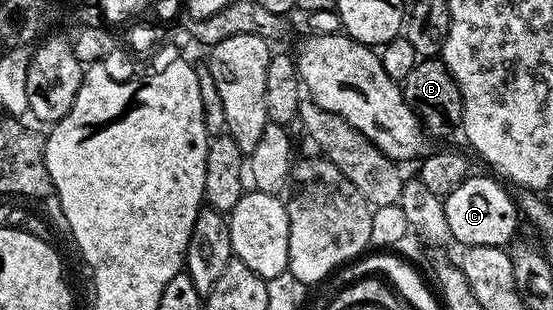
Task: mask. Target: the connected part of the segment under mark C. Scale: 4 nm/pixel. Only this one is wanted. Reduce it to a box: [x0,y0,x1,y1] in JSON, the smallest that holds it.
[443,174,522,248]

